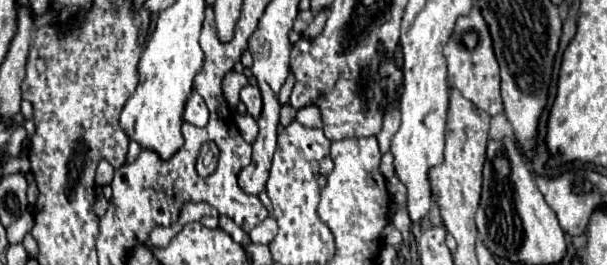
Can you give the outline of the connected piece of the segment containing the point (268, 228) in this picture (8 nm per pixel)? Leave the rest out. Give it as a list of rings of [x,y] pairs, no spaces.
[[[265,218],[261,224],[257,224],[251,232],[249,232],[249,236],[251,236],[251,242],[255,242],[255,244],[269,244],[275,236],[277,236],[277,222],[275,222],[275,218]]]

